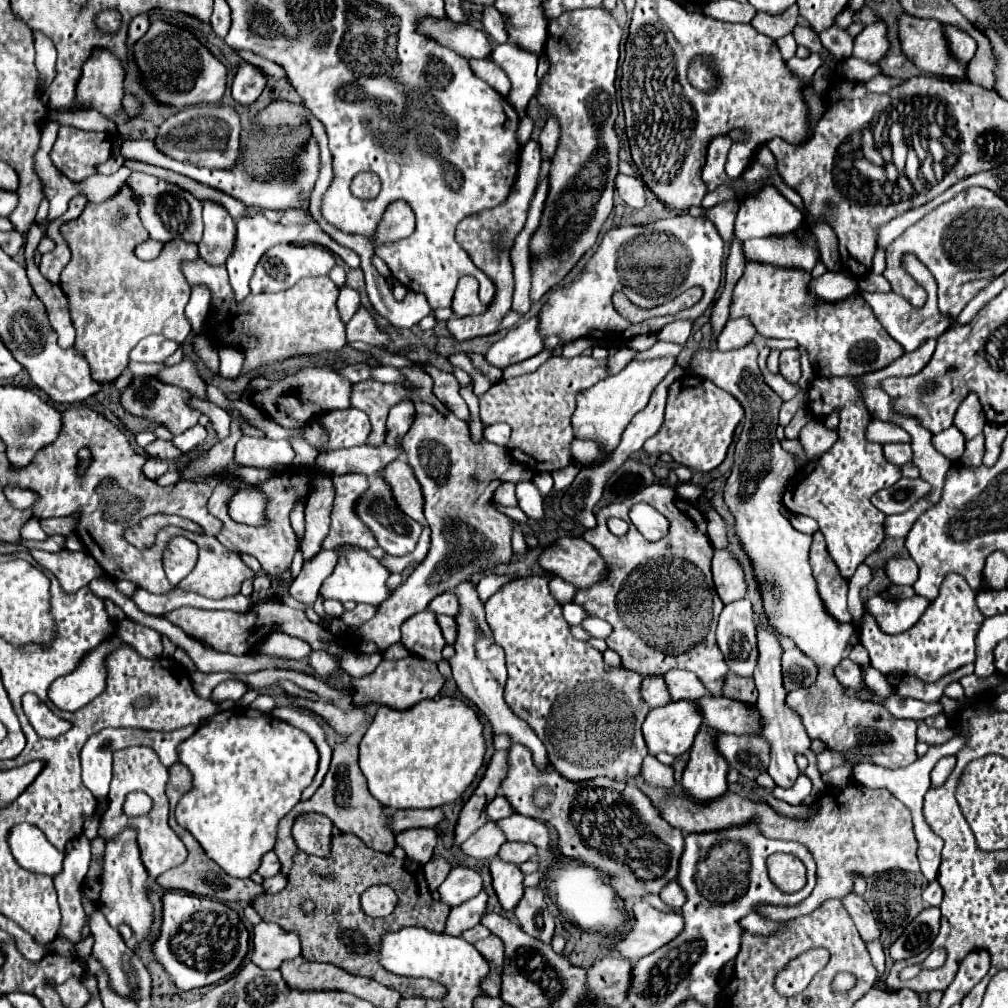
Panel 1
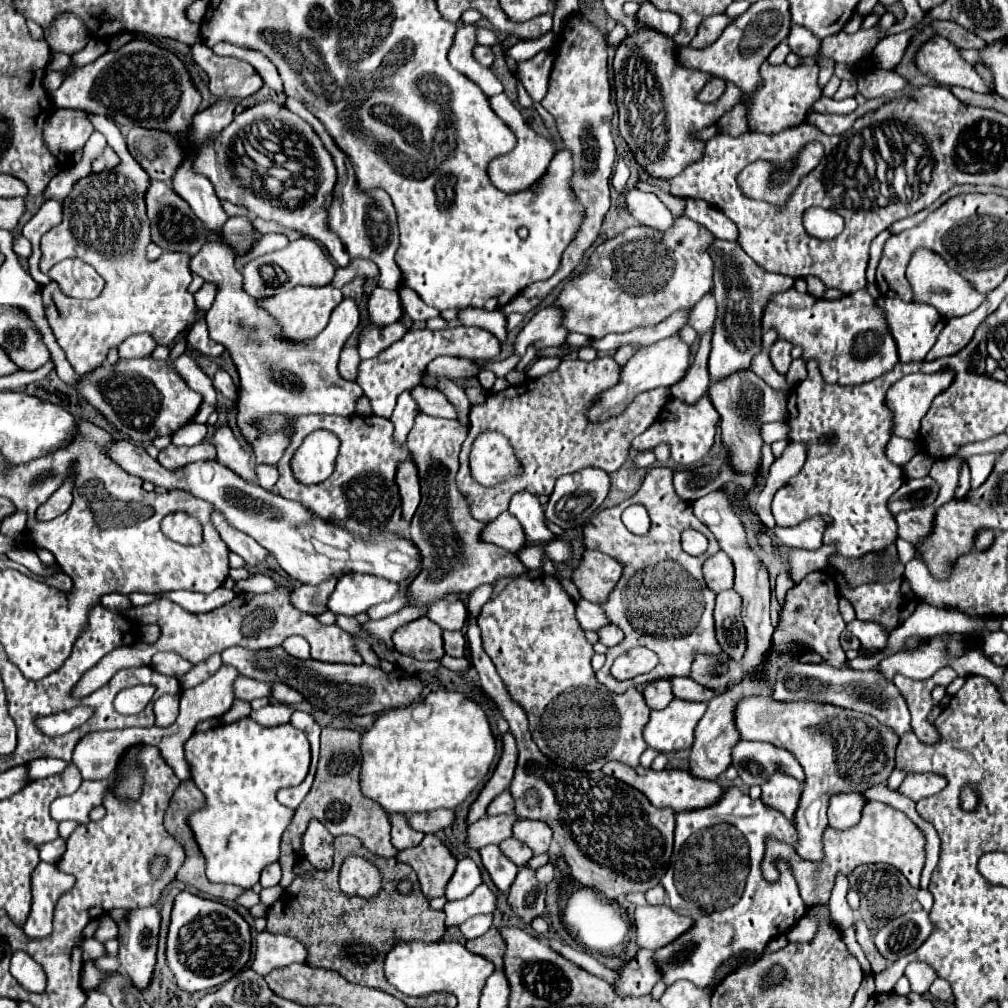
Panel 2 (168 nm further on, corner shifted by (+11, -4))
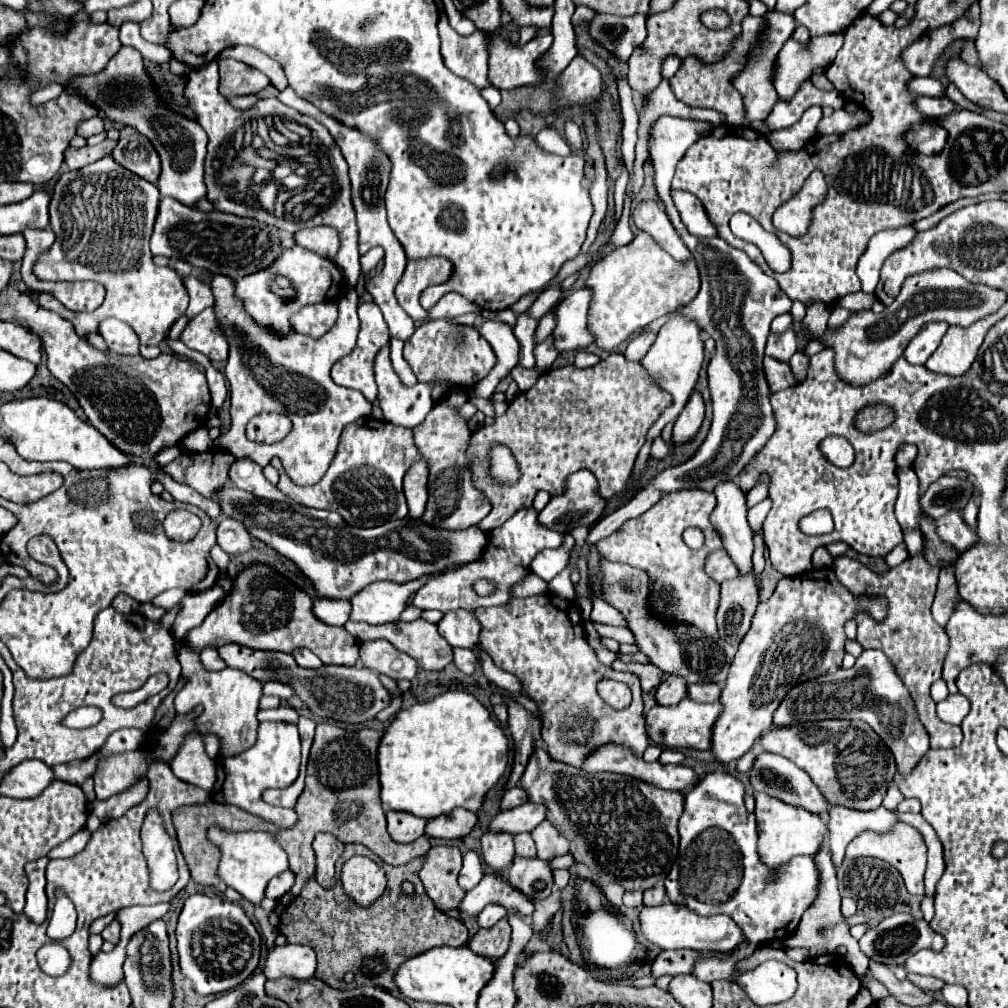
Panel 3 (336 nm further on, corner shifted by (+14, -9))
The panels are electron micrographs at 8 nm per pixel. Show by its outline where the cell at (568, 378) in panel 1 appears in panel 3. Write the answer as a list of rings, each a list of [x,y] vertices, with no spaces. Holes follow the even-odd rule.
[[[609,353],[587,369],[567,365],[541,373],[529,391],[519,393],[513,403],[509,403],[505,415],[471,435],[469,459],[473,463],[473,483],[493,503],[493,511],[479,527],[485,531],[501,527],[505,519],[513,517],[513,511],[531,507],[535,493],[541,489],[551,495],[561,495],[569,473],[579,469],[589,469],[595,475],[599,483],[597,493],[605,499],[619,495],[629,481],[635,457],[645,443],[649,427],[671,401],[673,397],[657,387],[657,381],[645,367],[641,367],[639,361],[625,359],[623,353]],[[493,445],[511,447],[521,471],[515,485],[499,485],[491,479],[489,451]]]

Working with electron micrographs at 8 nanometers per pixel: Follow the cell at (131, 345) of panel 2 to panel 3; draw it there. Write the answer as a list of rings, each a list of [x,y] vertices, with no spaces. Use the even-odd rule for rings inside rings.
[[[105,319],[97,333],[105,339],[109,351],[119,355],[137,355],[139,353],[139,339],[137,333],[117,319]]]

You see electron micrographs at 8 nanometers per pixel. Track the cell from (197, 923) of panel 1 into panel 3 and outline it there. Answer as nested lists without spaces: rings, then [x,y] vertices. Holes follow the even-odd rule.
[[[197,893],[185,901],[179,915],[177,949],[183,975],[193,981],[197,993],[211,995],[235,989],[253,975],[259,965],[261,935],[237,903]]]

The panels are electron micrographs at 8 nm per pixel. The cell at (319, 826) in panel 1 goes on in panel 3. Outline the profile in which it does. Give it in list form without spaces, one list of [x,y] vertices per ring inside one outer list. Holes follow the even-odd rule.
[[[319,833],[313,841],[313,849],[317,855],[317,883],[321,887],[333,887],[335,885],[335,861],[343,855],[345,845],[329,835],[329,833]]]

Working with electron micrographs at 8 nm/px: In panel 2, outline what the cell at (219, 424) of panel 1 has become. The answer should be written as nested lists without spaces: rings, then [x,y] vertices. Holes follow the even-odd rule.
[[[226,424],[216,426],[216,434],[212,434],[212,444],[216,446],[216,458],[220,464],[228,466],[248,482],[256,480],[252,454],[242,450],[242,446],[238,444],[238,440]]]

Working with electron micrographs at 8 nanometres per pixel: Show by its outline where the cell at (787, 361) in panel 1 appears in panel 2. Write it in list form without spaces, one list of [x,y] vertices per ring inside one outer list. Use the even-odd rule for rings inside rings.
[[[778,338],[778,340],[774,342],[774,346],[770,348],[772,366],[774,366],[776,372],[782,374],[782,376],[786,376],[786,372],[788,372],[788,368],[790,368],[790,362],[792,362],[790,350],[792,350],[792,344],[788,344],[788,342],[780,340],[780,338]]]

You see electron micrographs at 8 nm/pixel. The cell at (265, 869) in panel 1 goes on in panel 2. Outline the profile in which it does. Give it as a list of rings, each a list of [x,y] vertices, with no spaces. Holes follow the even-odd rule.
[[[274,862],[274,864],[268,864],[264,870],[262,870],[262,876],[260,876],[260,884],[262,888],[268,888],[268,886],[276,886],[280,882],[280,864]]]

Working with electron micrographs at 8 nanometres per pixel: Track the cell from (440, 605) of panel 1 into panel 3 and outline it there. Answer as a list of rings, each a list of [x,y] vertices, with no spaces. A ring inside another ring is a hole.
[[[451,611],[439,621],[439,633],[447,639],[451,647],[477,649],[481,623],[469,611]]]

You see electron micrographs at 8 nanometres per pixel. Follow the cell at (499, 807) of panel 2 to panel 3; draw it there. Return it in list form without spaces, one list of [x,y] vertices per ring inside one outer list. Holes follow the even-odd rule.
[[[511,787],[501,799],[501,809],[511,809],[517,805],[523,805],[523,803],[527,803],[527,797],[529,795],[525,795],[523,787]]]

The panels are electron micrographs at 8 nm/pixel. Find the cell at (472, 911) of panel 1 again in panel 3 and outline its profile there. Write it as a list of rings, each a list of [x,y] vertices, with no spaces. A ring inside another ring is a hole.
[[[487,873],[477,887],[467,891],[465,899],[459,905],[459,911],[467,915],[477,915],[489,903],[499,903],[505,909],[513,909],[515,903],[515,909],[519,913],[523,915],[533,913],[533,901],[525,899],[521,891],[513,891],[513,887],[509,887],[507,883],[507,877],[501,873]]]

